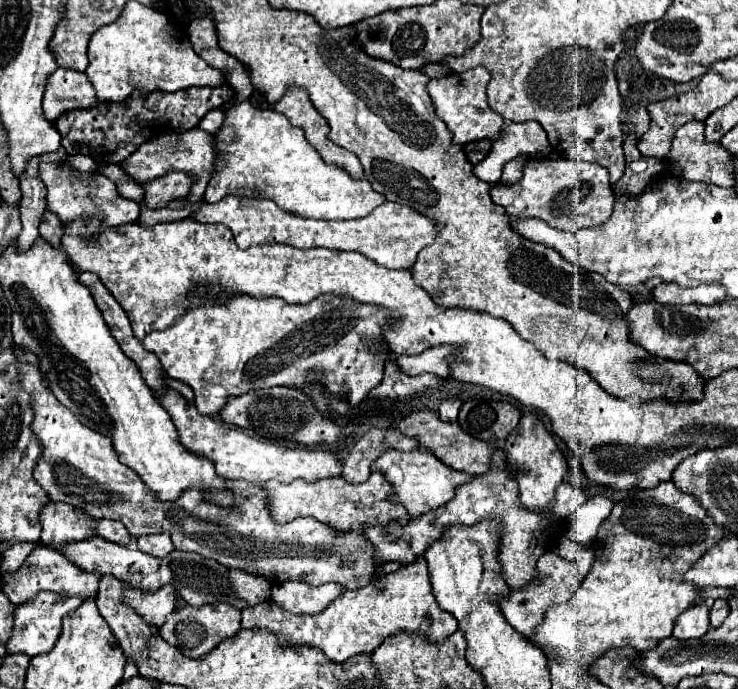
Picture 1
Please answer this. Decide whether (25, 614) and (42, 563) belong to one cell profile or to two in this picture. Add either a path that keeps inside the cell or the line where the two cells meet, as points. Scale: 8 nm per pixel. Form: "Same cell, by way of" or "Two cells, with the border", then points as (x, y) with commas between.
Two cells, with the border (17, 606), (31, 603), (37, 597), (37, 594), (42, 591), (56, 593), (56, 595), (63, 596), (63, 598), (81, 597), (83, 600)

